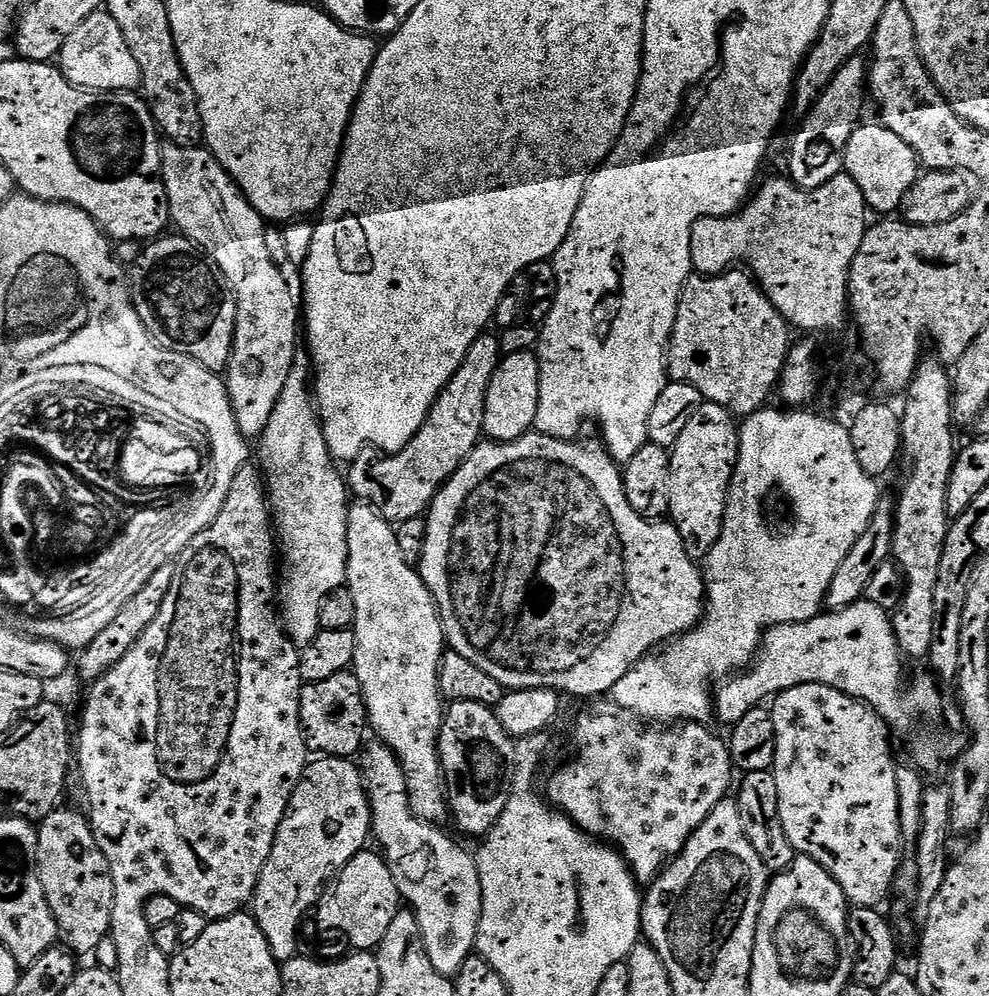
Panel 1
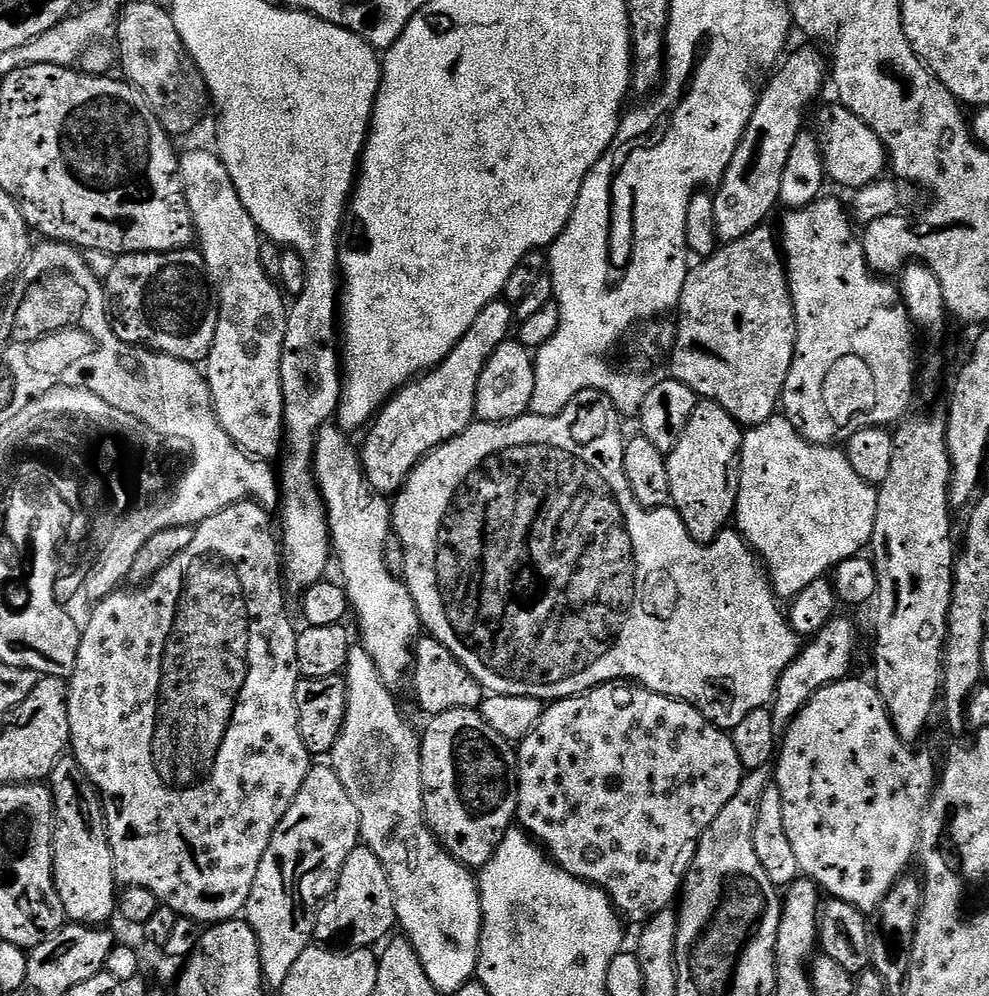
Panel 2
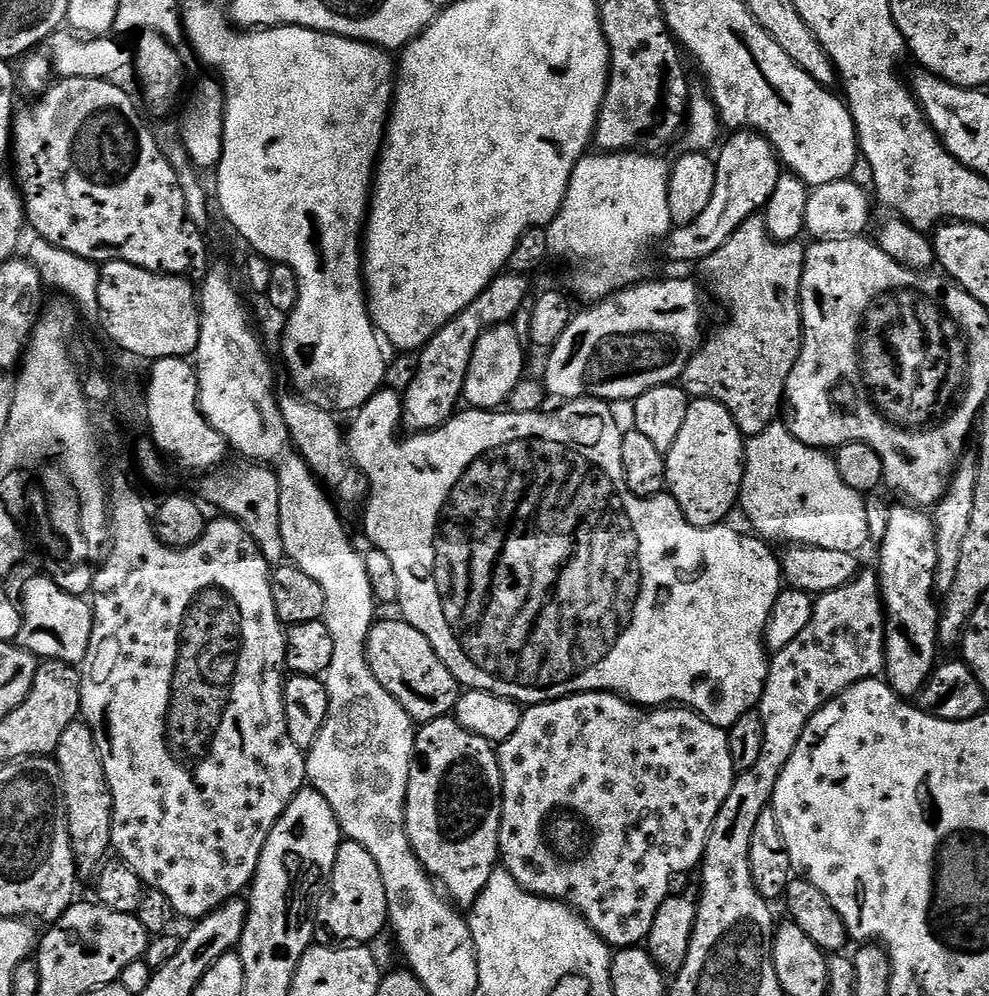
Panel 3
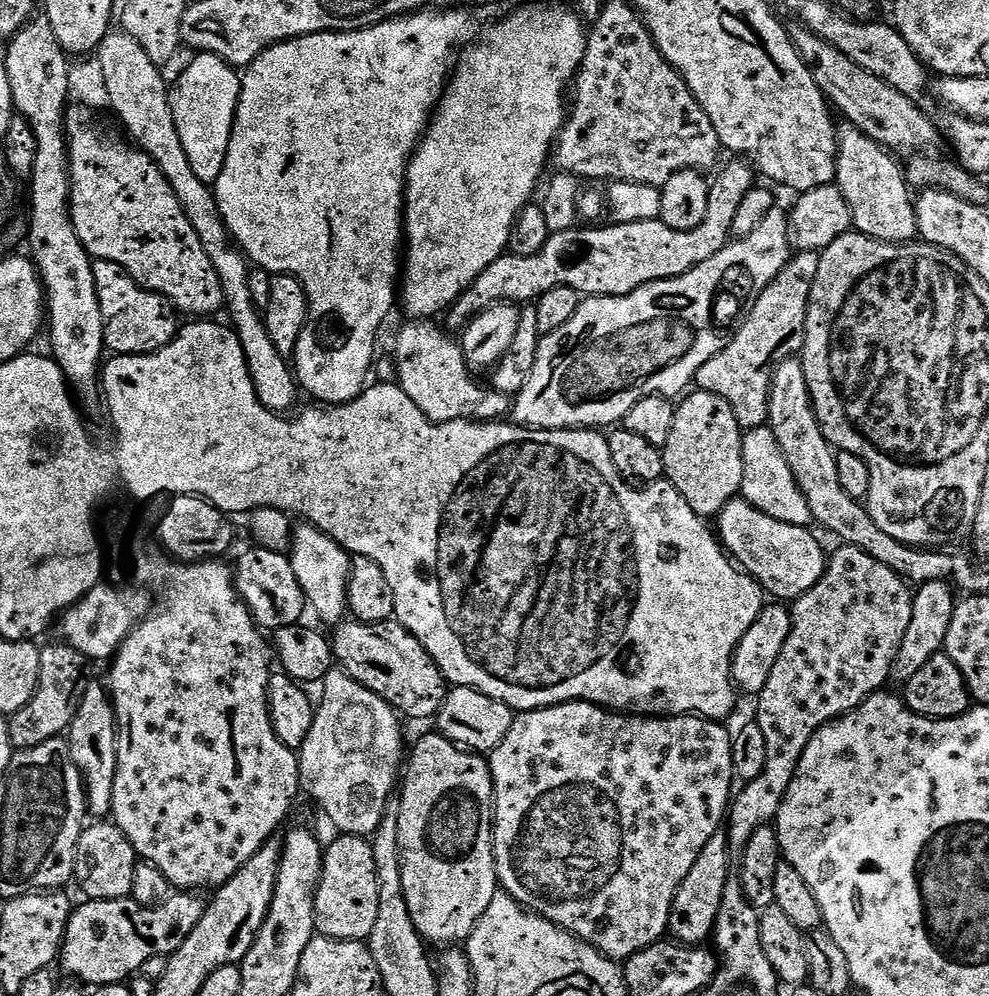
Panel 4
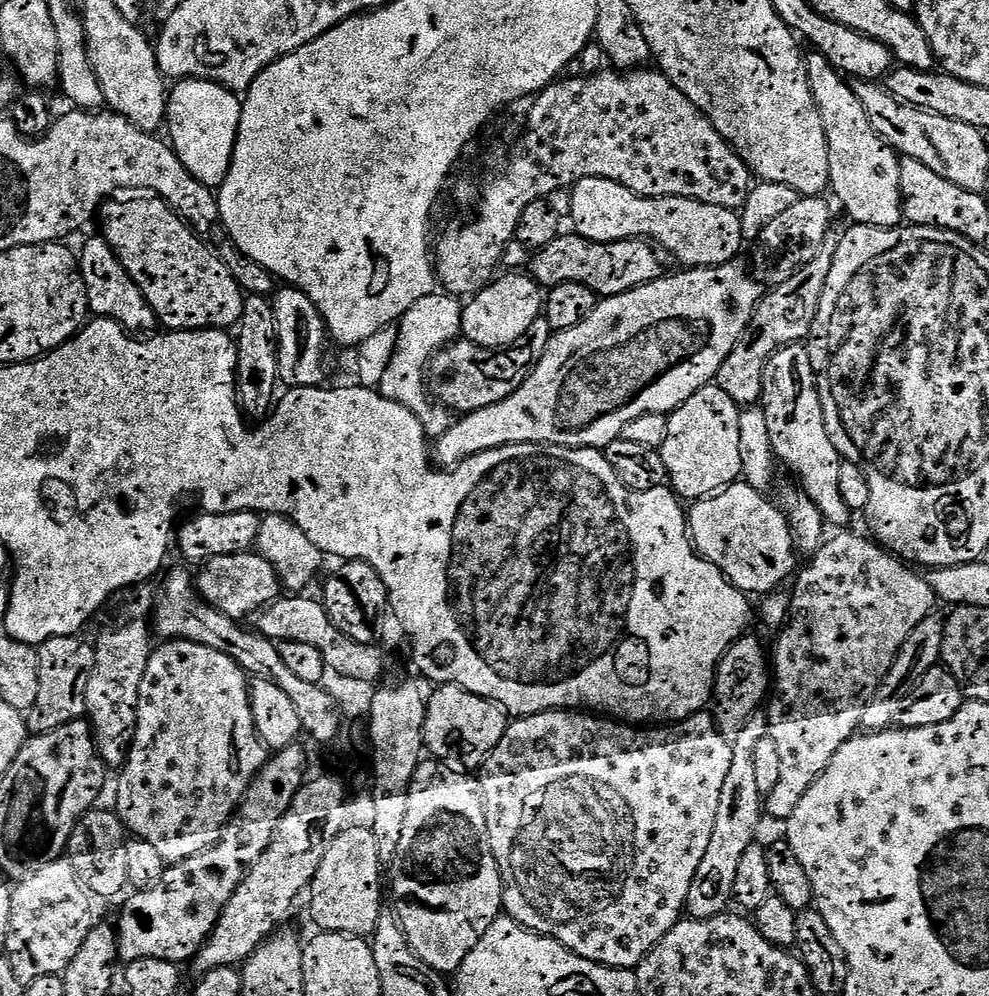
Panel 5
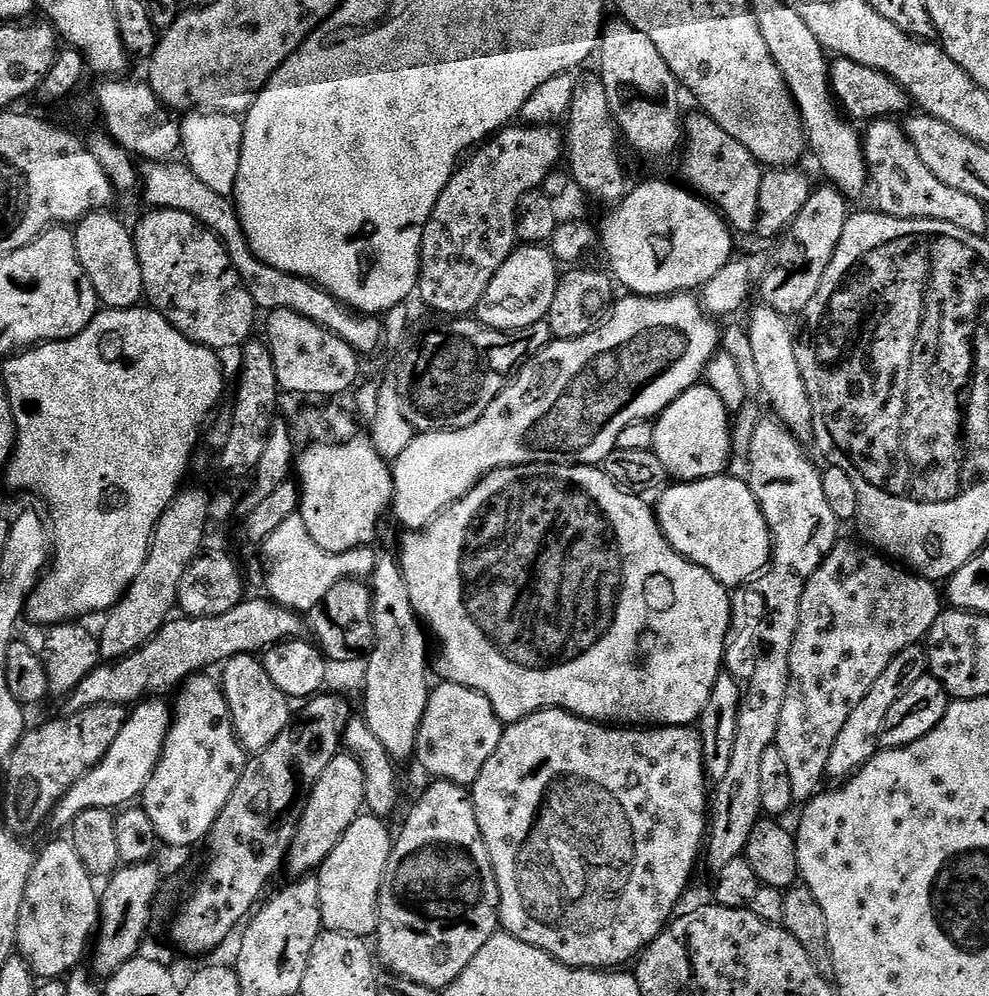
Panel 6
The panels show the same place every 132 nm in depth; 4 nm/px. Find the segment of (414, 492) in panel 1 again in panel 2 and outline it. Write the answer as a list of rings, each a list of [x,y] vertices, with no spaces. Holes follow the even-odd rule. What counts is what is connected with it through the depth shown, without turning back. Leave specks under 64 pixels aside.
[[[493,302],[478,314],[474,326],[461,340],[454,346],[454,350],[441,363],[436,365],[427,374],[413,379],[411,383],[400,389],[382,411],[375,417],[376,433],[362,444],[362,463],[364,465],[364,475],[368,477],[368,483],[372,488],[381,494],[396,494],[404,487],[408,481],[408,476],[413,468],[428,455],[429,452],[436,451],[441,444],[448,443],[454,436],[461,436],[468,425],[473,423],[476,416],[476,391],[478,382],[482,378],[482,370],[488,364],[488,360],[494,354],[494,350],[499,344],[509,339],[510,331],[514,328],[514,312],[507,303]]]

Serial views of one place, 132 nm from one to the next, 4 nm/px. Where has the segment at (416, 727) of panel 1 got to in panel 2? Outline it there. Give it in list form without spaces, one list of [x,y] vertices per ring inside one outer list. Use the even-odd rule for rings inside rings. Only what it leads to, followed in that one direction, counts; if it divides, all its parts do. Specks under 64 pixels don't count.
[[[325,426],[320,429],[317,438],[316,438],[316,449],[312,452],[312,462],[314,465],[314,471],[318,477],[318,487],[322,495],[322,499],[328,509],[328,525],[330,527],[330,535],[332,538],[332,547],[334,549],[335,559],[338,561],[340,559],[340,564],[344,567],[344,580],[342,579],[342,587],[345,592],[348,593],[348,603],[350,605],[351,611],[356,612],[356,620],[360,623],[360,640],[362,643],[362,650],[369,658],[374,662],[374,666],[378,670],[378,674],[381,678],[384,679],[384,683],[389,686],[395,686],[400,679],[407,677],[409,675],[410,669],[414,664],[414,645],[417,643],[418,637],[421,635],[419,632],[422,632],[422,625],[420,623],[420,615],[416,613],[416,603],[414,598],[408,593],[408,585],[404,583],[403,579],[398,578],[394,573],[388,569],[388,560],[384,557],[384,547],[388,544],[388,536],[390,540],[390,533],[393,531],[392,527],[392,508],[390,507],[389,501],[388,504],[381,493],[376,492],[371,484],[368,483],[368,477],[364,475],[364,465],[362,463],[361,453],[358,451],[357,445],[356,448],[348,440],[349,437],[346,435],[343,428],[339,426]]]

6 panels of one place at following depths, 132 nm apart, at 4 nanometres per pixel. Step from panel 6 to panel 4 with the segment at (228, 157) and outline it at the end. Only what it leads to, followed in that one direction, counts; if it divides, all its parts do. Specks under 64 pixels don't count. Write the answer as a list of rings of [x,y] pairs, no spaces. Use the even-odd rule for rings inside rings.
[[[209,52],[197,53],[194,59],[169,89],[168,101],[174,114],[175,129],[194,174],[209,186],[221,176],[236,120],[237,102],[240,100],[239,71]]]

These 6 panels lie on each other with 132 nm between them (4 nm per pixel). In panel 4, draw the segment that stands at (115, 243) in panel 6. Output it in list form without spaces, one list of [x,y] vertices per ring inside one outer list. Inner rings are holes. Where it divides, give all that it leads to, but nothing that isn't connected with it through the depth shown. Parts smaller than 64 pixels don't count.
[[[93,259],[94,286],[98,286],[98,306],[102,306],[104,346],[118,356],[148,356],[162,350],[176,336],[178,313],[165,296],[140,287],[123,268],[109,260]]]

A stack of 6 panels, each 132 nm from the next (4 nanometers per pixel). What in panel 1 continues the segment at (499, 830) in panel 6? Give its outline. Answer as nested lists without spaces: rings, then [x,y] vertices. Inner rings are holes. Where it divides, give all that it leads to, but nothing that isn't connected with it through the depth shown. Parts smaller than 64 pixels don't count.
[[[615,711],[612,712],[584,712],[577,718],[576,729],[572,732],[572,740],[576,743],[576,757],[569,764],[562,765],[549,778],[546,799],[549,804],[555,806],[564,815],[575,821],[589,836],[603,838],[609,845],[615,846],[620,855],[624,857],[624,861],[629,868],[631,868],[632,875],[636,877],[641,885],[647,886],[671,864],[672,859],[686,846],[686,842],[692,837],[694,830],[698,830],[698,826],[702,826],[702,822],[706,822],[706,818],[710,818],[710,810],[714,810],[714,806],[718,806],[718,802],[722,802],[729,795],[728,787],[732,784],[732,772],[734,773],[732,755],[725,737],[723,735],[721,737],[715,736],[708,724],[684,722],[679,726],[648,726],[645,727],[648,728],[645,732],[640,732],[639,726],[641,727],[641,725],[639,723],[625,718]]]

